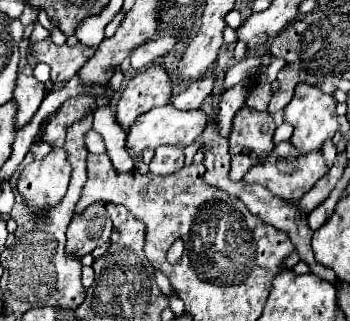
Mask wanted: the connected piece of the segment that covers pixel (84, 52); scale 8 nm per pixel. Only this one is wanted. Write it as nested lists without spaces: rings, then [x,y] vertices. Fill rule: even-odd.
[[[47,39],[35,43],[31,55],[37,61],[47,63],[51,67],[51,81],[55,85],[61,85],[67,83],[77,73],[77,69],[81,69],[85,61],[95,55],[95,49],[85,45],[75,45],[73,49],[69,49],[67,45],[57,47],[55,43],[51,43],[51,39]]]

